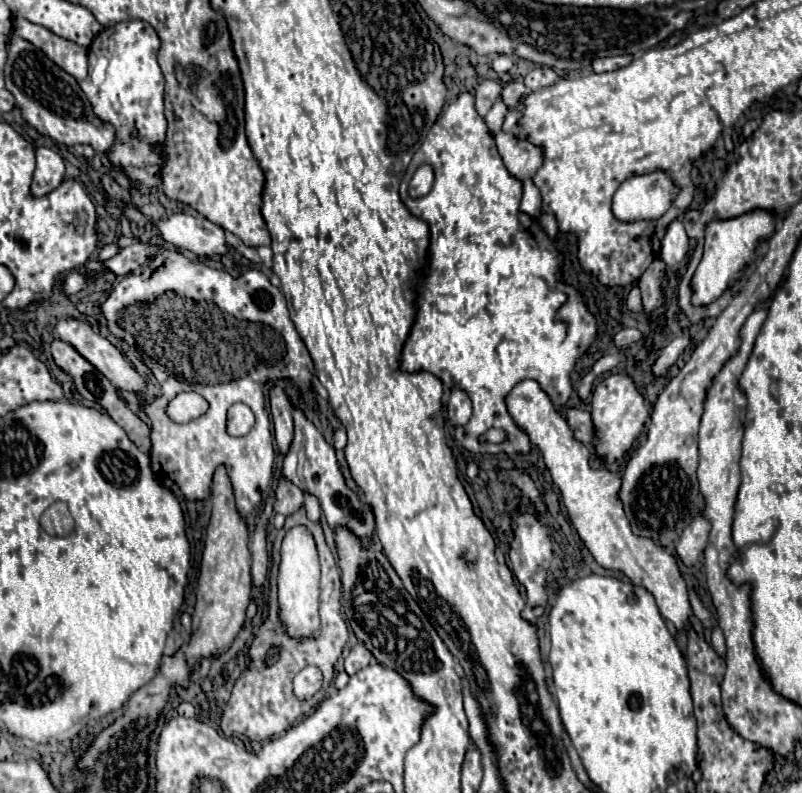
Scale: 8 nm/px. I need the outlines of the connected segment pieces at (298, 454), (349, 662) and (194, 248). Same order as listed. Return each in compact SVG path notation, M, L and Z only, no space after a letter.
M292 406L292 418L294 418L294 438L284 454L284 466L282 476L294 482L300 490L312 492L322 506L322 512L330 524L330 528L336 526L348 526L354 530L354 534L364 542L364 546L372 546L372 532L374 532L374 514L370 506L362 502L362 498L350 490L344 482L344 476L338 468L338 460L334 454L334 448L324 440L324 436L316 430L316 426L304 416L304 412L296 406Z
M358 644L358 646L354 646L354 648L350 650L350 654L348 654L346 662L344 662L346 672L352 676L352 674L356 674L358 670L366 668L366 666L370 664L370 660L372 660L372 654L366 650L364 644Z
M172 214L170 218L160 218L160 220L152 220L152 222L158 226L158 230L162 232L162 238L166 242L174 244L180 250L190 250L196 256L208 256L208 258L216 256L216 254L224 256L230 250L224 240L224 230L206 218L194 218L188 214Z

